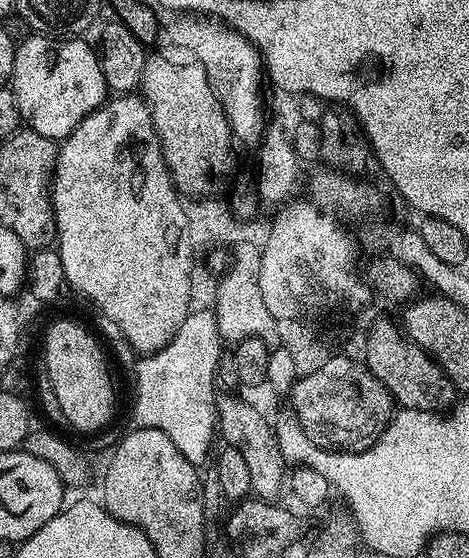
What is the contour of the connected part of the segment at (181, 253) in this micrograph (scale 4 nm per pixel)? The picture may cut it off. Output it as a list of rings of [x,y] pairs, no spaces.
[[[133,93],[114,96],[105,104],[94,110],[87,118],[68,135],[61,139],[58,148],[58,162],[54,165],[54,181],[50,187],[50,202],[54,205],[54,229],[56,231],[56,249],[60,260],[64,260],[64,276],[71,287],[75,286],[87,303],[100,302],[106,311],[109,311],[122,329],[129,335],[130,342],[134,342],[129,348],[139,346],[139,355],[154,354],[164,348],[179,331],[186,317],[191,314],[190,305],[190,277],[194,274],[194,254],[189,240],[188,220],[186,209],[180,192],[174,187],[174,180],[170,177],[170,169],[162,155],[162,145],[158,142],[158,133],[154,127],[154,121],[150,115],[150,108],[141,97]]]

